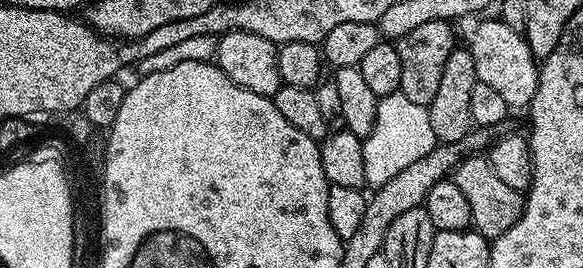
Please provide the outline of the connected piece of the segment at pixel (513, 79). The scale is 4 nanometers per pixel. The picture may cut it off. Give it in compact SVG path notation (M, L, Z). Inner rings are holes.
M500 17L484 19L473 29L472 40L467 40L466 46L474 57L474 69L479 82L491 85L506 100L509 109L531 108L532 98L538 89L540 67L521 32L506 25Z

